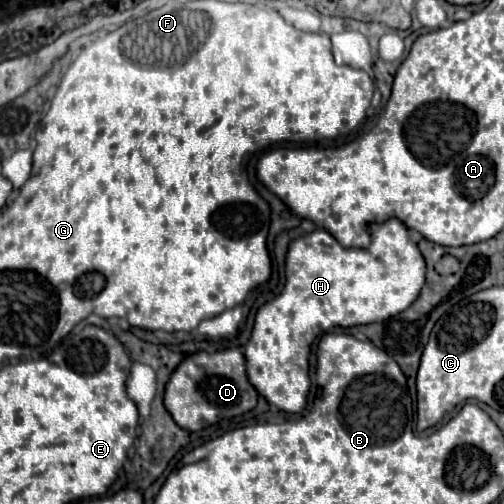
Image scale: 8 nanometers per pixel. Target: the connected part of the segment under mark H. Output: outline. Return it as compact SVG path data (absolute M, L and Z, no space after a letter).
M386 220L382 224L368 224L372 242L368 248L342 248L326 230L314 230L308 236L300 236L290 242L286 252L286 284L284 290L262 304L256 312L252 336L244 346L246 374L250 384L264 396L270 404L284 412L302 412L306 406L310 376L308 376L308 356L310 344L324 330L332 326L358 326L372 324L378 320L388 320L398 312L404 312L420 294L426 278L426 262L418 246L410 240L408 228L400 220Z

